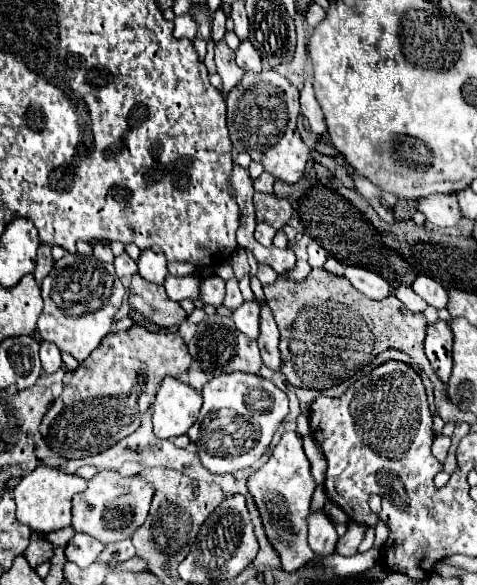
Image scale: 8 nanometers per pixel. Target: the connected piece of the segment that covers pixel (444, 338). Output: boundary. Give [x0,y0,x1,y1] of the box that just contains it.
[426,321,452,383]

